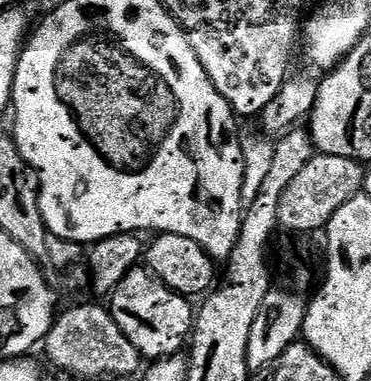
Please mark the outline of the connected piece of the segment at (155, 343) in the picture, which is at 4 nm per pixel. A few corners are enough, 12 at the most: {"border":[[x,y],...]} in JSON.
{"border":[[146,268],[109,296],[144,359],[188,345],[196,311]]}

